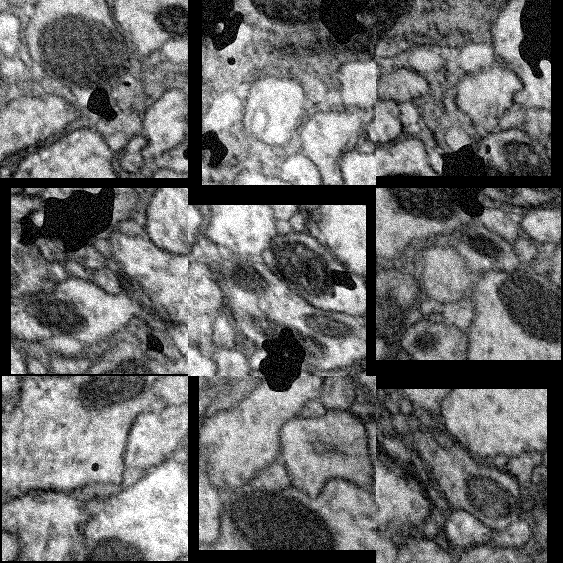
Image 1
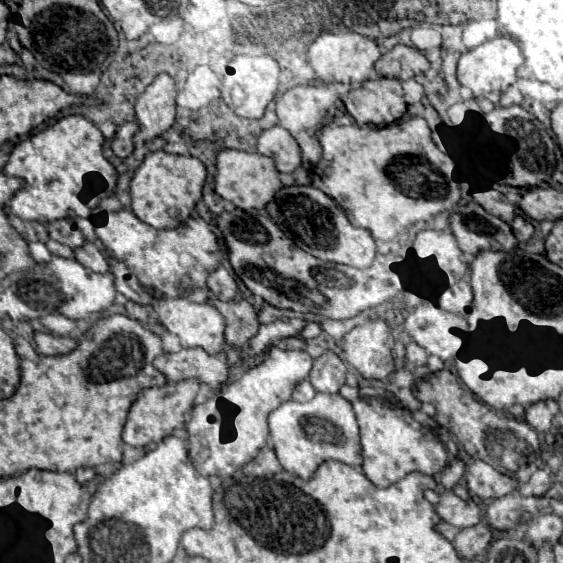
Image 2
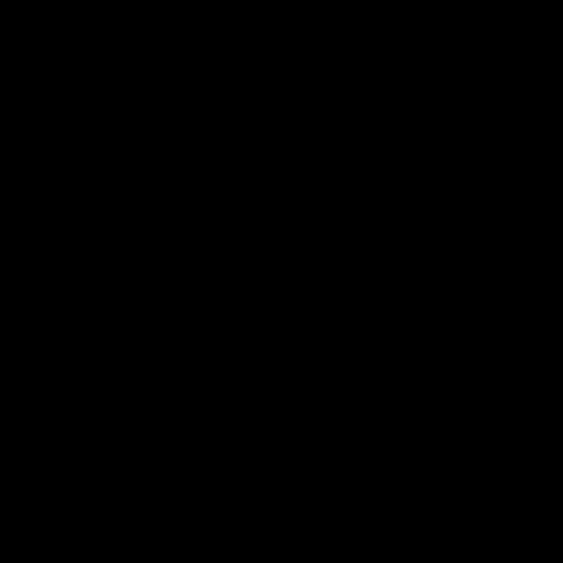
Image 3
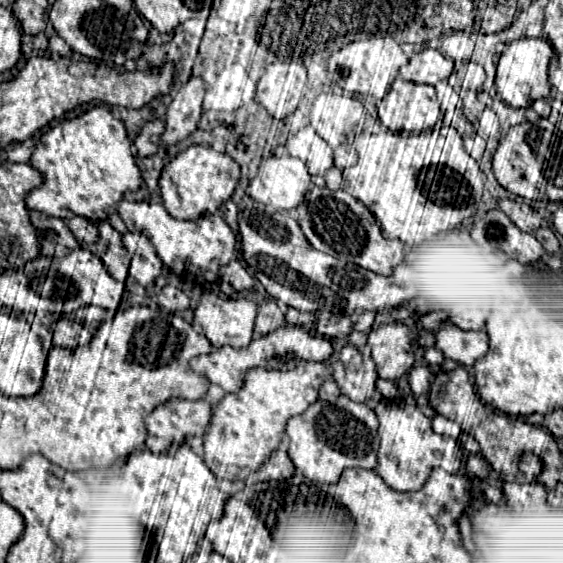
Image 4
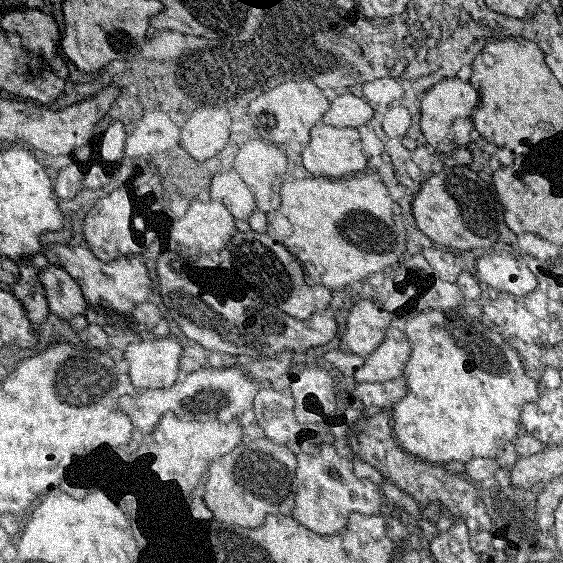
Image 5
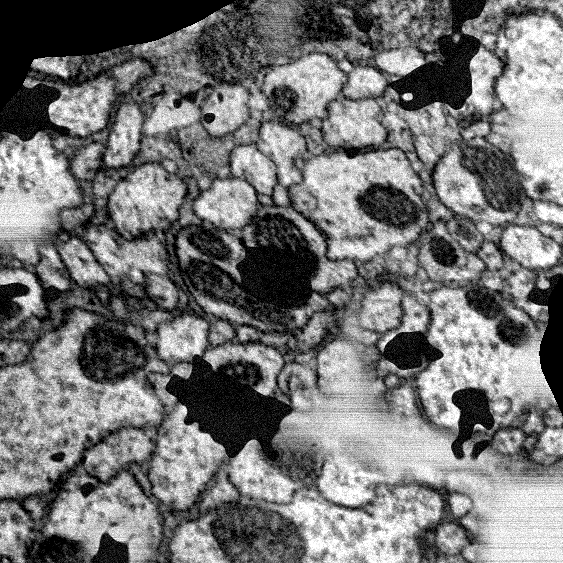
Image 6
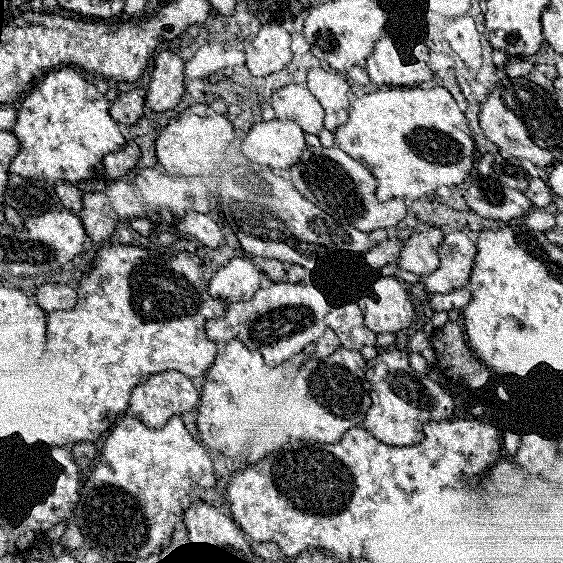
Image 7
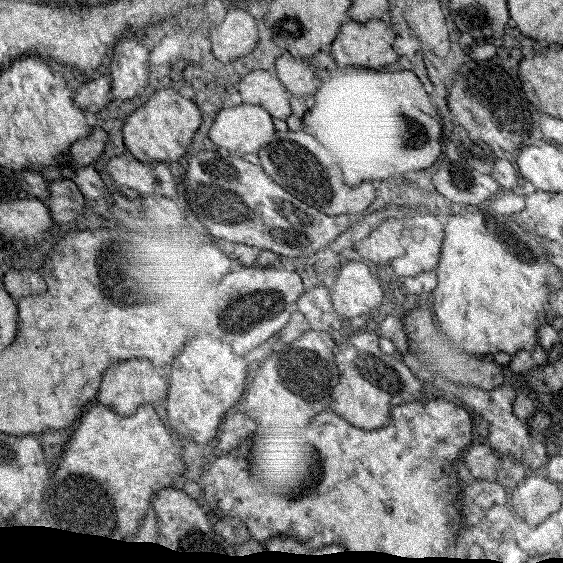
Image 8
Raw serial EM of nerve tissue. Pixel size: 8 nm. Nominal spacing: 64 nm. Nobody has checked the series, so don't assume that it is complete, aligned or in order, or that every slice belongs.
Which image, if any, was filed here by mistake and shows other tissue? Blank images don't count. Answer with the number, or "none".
none

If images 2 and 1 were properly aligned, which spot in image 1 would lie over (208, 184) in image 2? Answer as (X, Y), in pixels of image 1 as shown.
(204, 228)

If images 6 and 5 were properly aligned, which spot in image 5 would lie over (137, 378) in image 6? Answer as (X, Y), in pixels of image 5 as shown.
(111, 400)

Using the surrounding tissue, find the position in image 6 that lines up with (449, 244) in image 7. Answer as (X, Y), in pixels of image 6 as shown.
(400, 305)

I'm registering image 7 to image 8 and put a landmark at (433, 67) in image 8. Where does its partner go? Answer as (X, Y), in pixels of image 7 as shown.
(465, 83)

